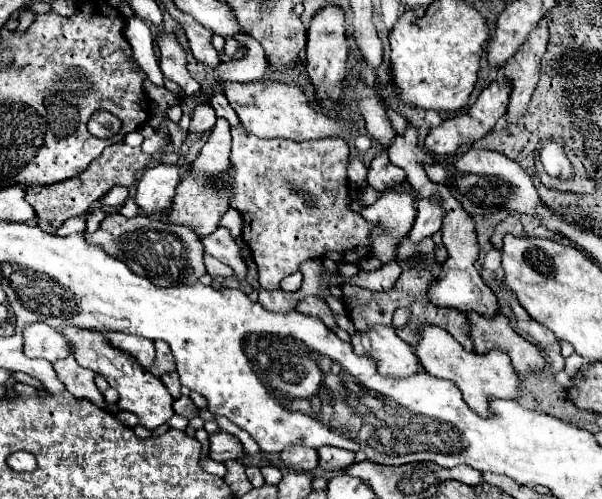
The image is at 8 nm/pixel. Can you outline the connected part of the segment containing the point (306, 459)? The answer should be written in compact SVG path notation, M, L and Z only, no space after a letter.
M290 445L284 451L280 451L280 461L296 471L312 471L318 467L318 453L310 447Z

